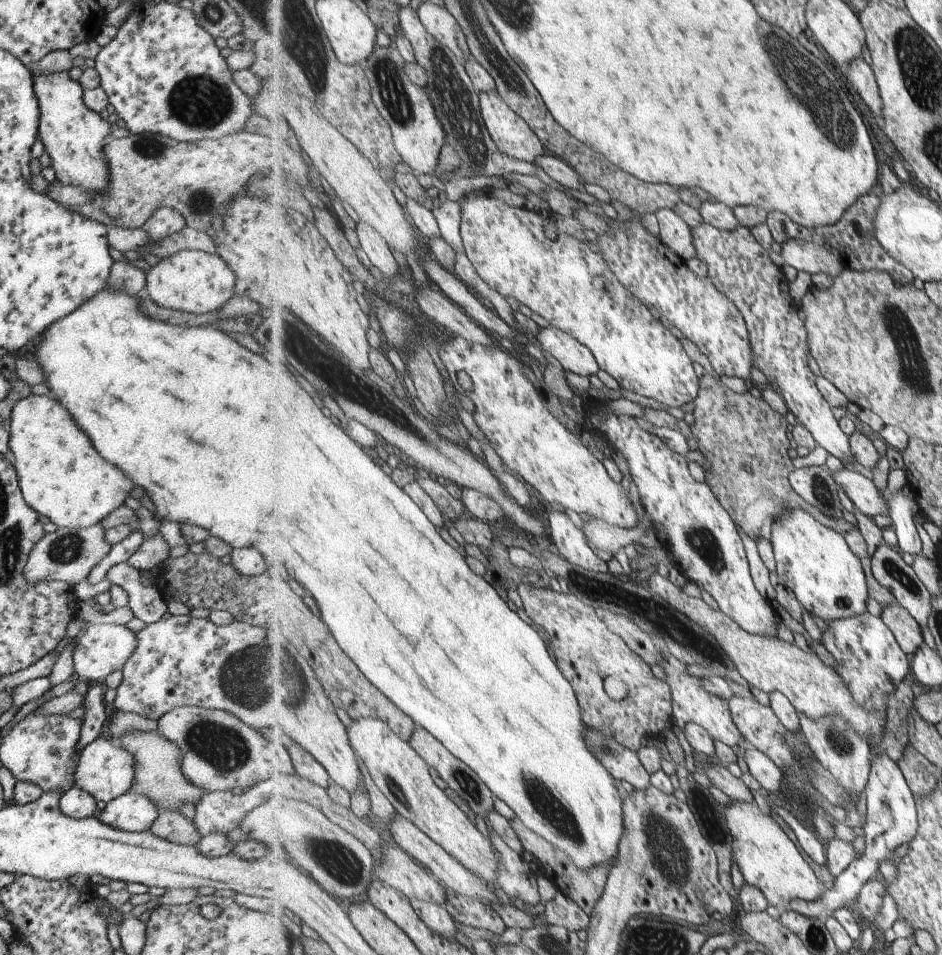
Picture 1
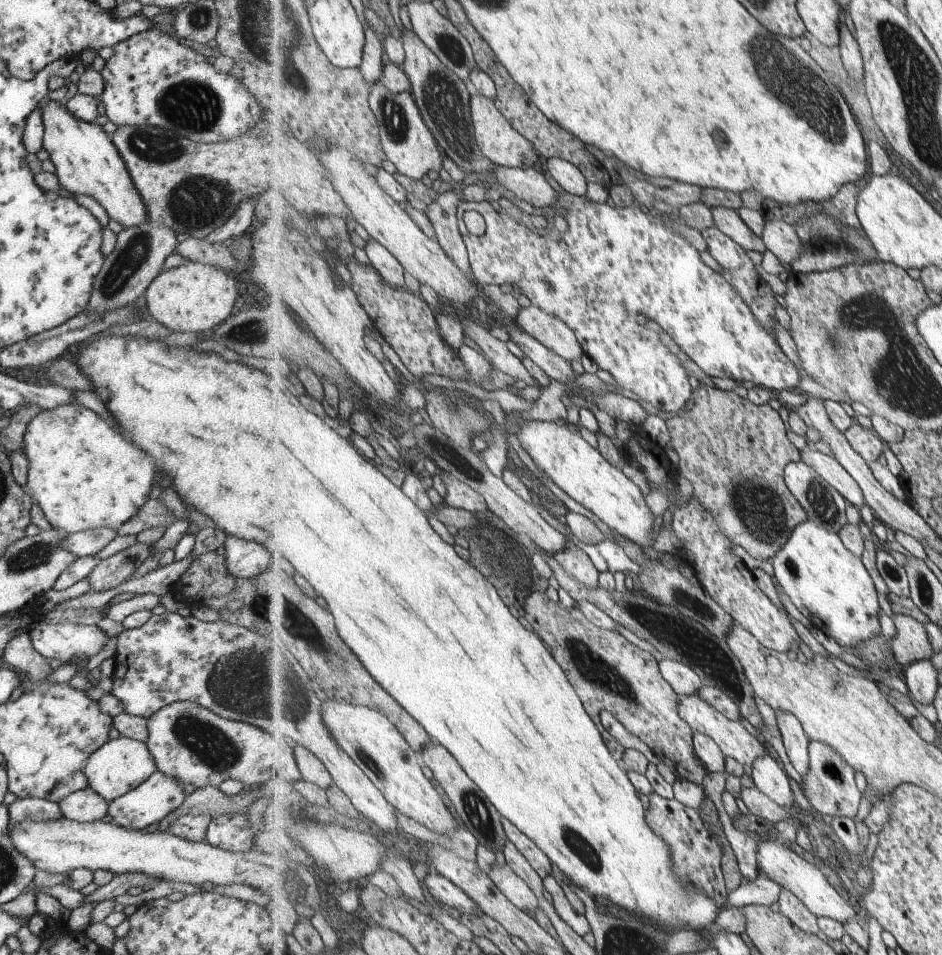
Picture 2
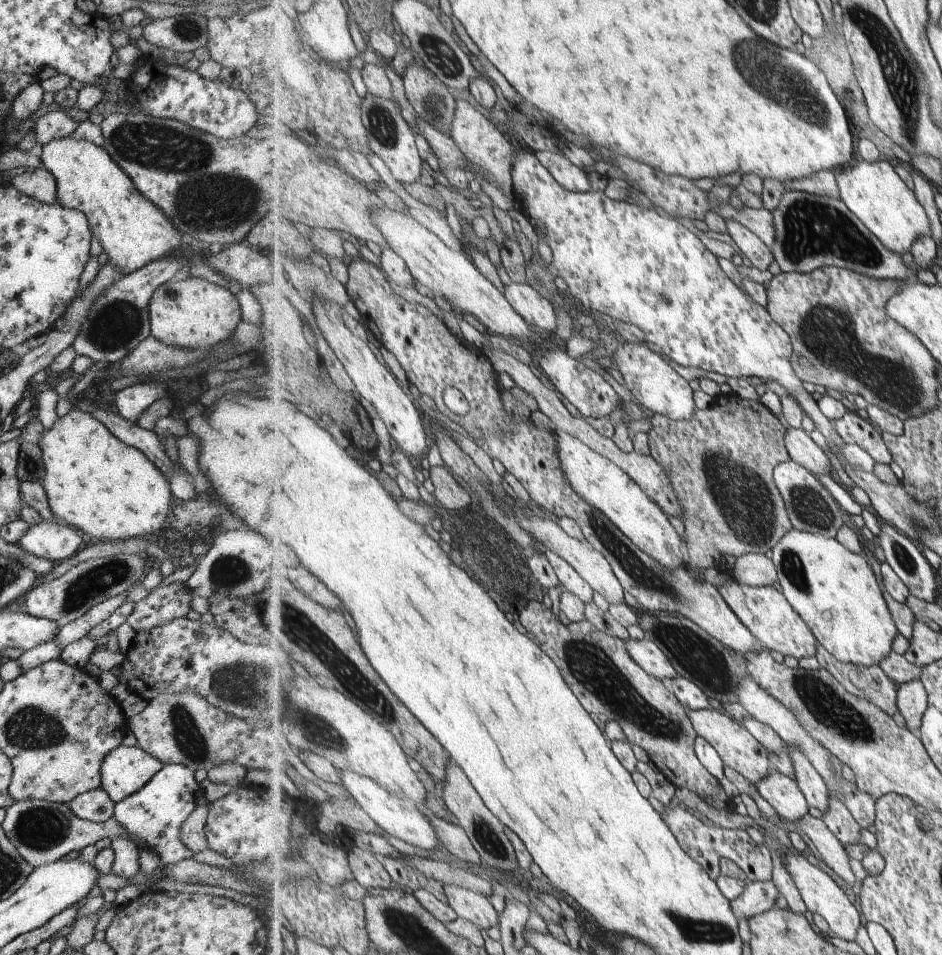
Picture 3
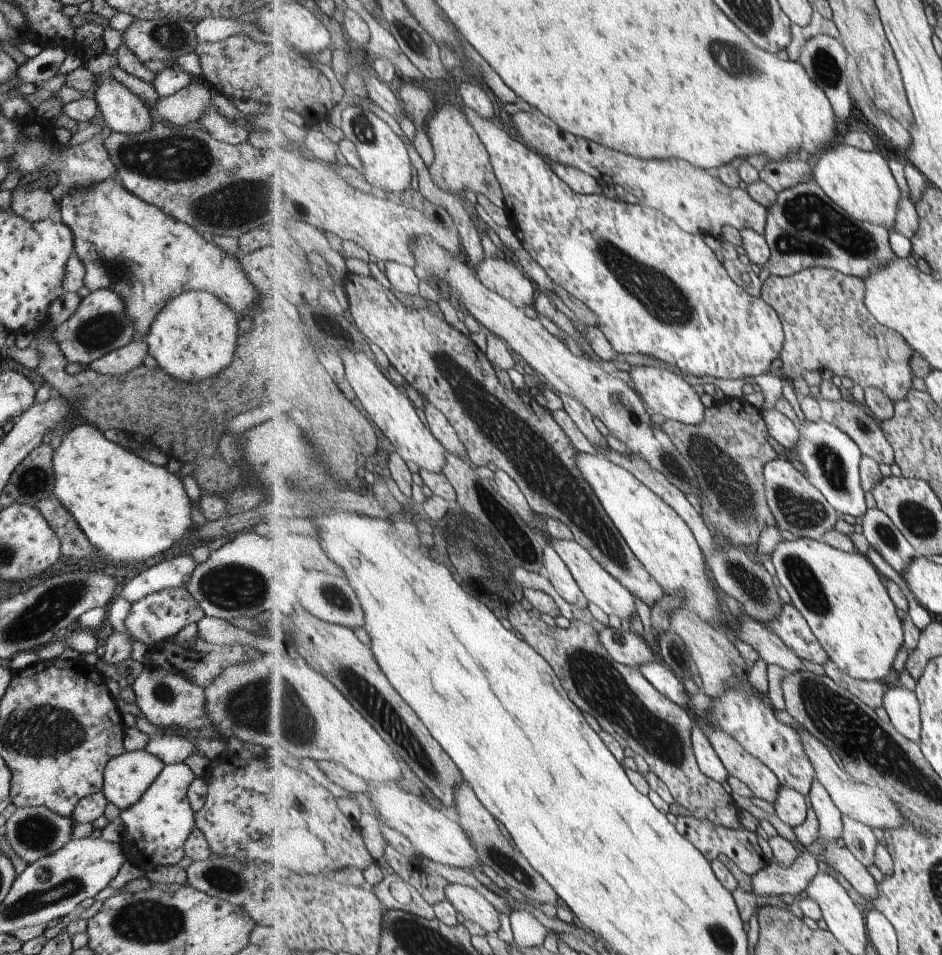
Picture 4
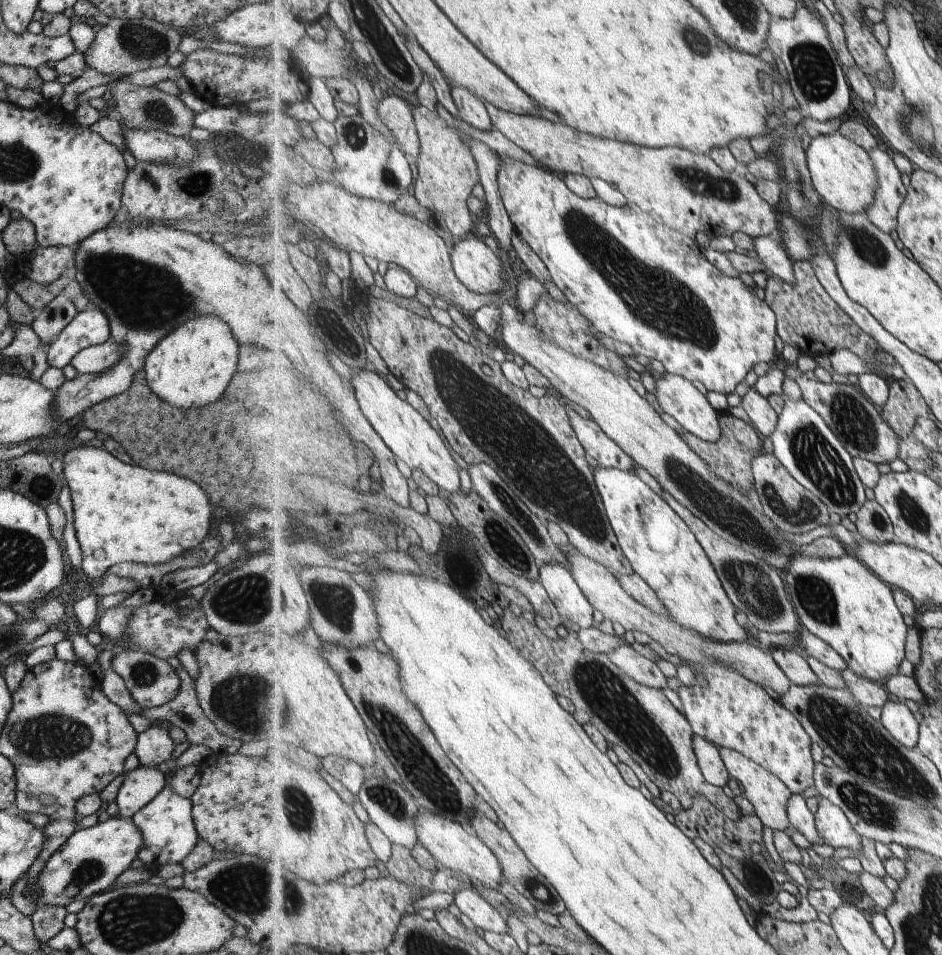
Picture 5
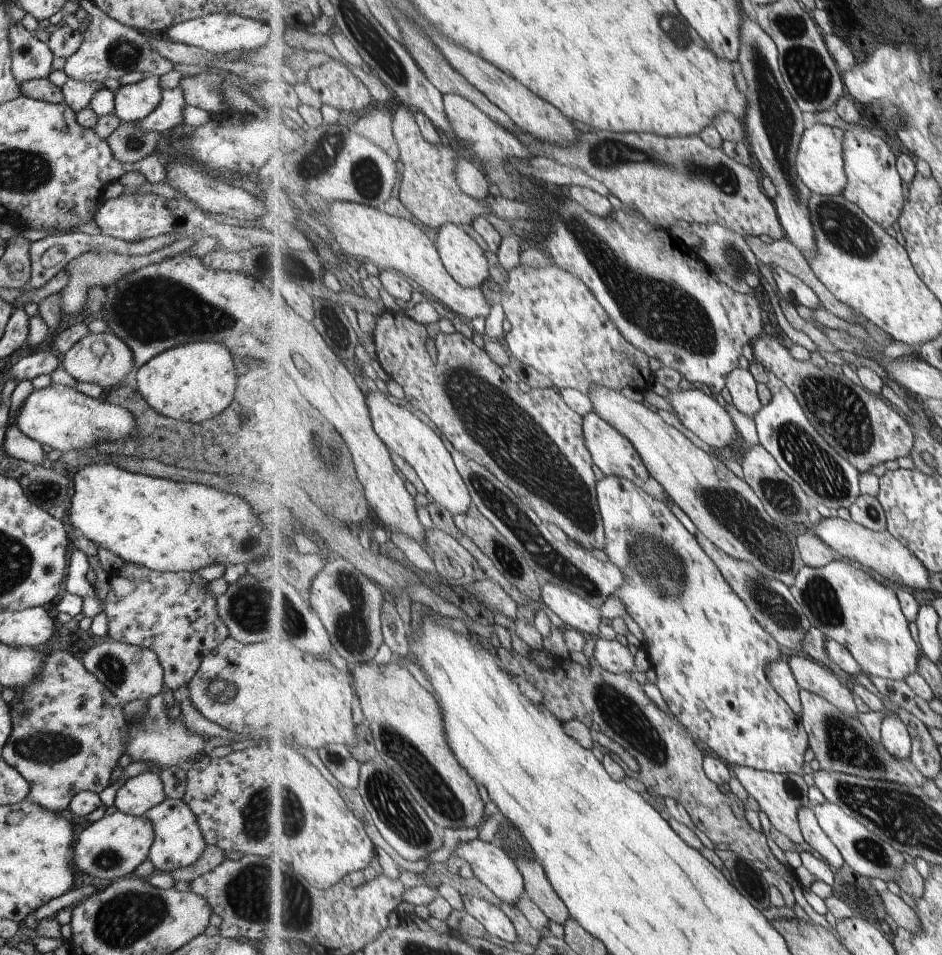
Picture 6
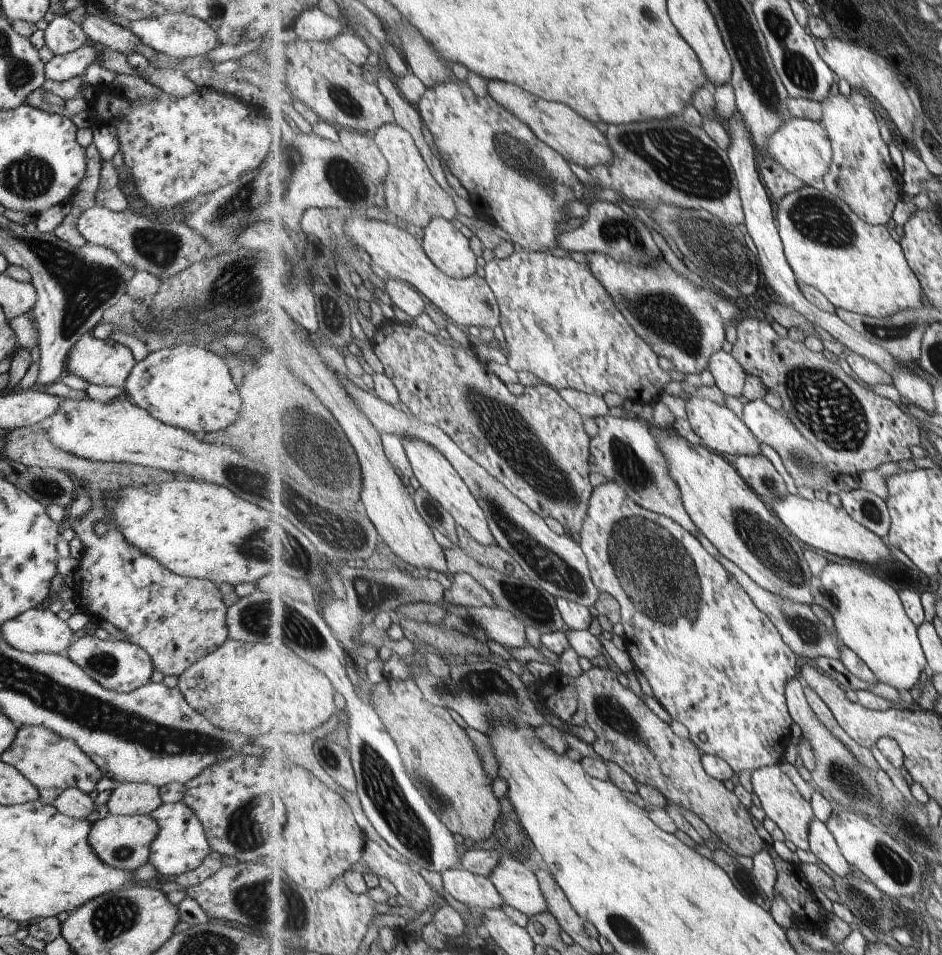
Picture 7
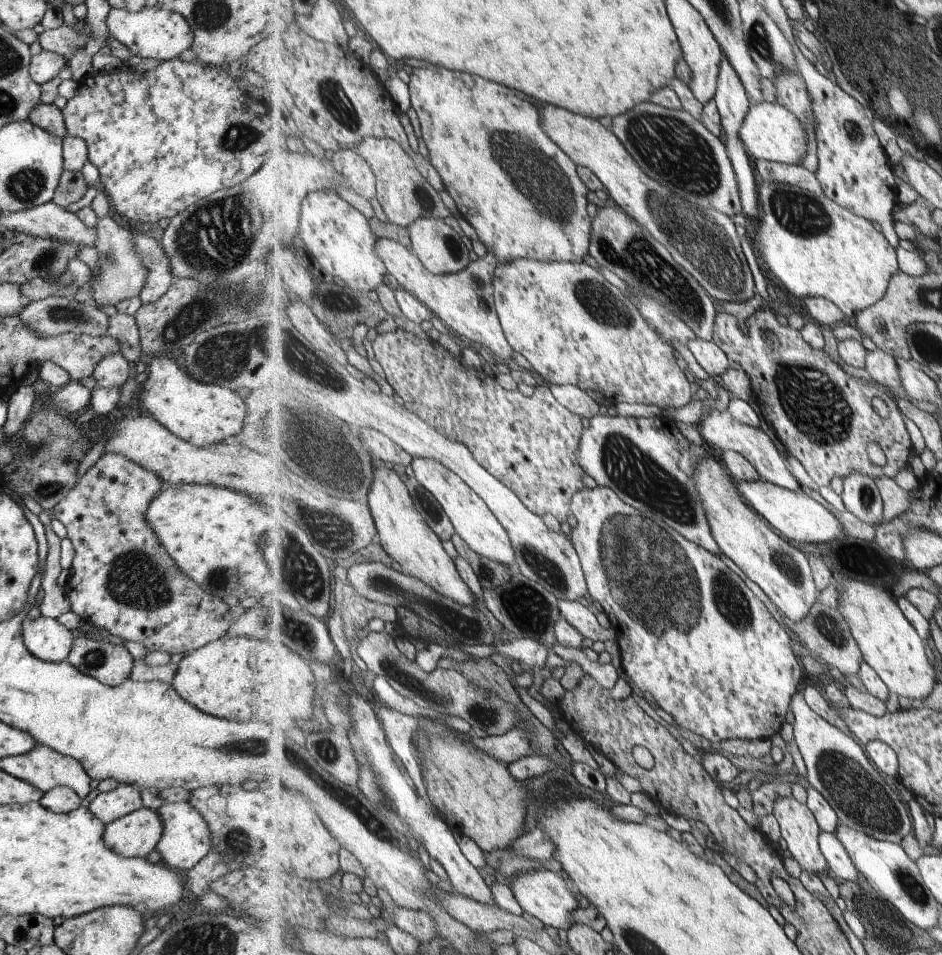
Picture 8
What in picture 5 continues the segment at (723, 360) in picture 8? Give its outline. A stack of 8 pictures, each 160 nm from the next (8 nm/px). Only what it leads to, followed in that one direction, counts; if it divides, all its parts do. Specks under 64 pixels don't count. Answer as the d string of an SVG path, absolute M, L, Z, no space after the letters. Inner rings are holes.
M749 387L741 406L761 435L768 437L774 433L780 421L780 414L771 406L769 399L763 398L757 390Z

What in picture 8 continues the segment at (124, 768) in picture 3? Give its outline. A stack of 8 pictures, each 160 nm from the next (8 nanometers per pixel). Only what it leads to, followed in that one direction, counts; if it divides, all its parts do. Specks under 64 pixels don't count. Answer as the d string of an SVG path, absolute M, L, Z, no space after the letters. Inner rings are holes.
M119 784L110 792L97 794L87 808L92 816L107 825L142 807L137 787Z

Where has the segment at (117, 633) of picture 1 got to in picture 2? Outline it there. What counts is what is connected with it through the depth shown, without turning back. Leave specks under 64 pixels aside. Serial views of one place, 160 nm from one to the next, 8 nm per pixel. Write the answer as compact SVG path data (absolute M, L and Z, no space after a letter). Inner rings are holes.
M37 622L27 631L32 647L45 660L58 658L63 664L95 656L110 635L97 625Z

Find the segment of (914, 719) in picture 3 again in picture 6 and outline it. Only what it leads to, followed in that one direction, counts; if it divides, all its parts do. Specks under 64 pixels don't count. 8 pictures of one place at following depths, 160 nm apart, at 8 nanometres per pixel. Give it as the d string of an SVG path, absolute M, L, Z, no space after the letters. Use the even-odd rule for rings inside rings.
M893 713L887 715L883 719L883 744L886 744L886 749L899 760L905 760L911 756L911 734L907 724Z

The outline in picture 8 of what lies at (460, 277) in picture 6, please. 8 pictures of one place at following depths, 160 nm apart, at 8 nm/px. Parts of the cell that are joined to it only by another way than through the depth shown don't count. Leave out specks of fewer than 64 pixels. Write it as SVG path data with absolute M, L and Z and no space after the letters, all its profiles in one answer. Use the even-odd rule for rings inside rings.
M422 217L407 229L410 232L411 247L417 252L421 264L435 275L462 272L471 266L471 260L475 260L475 256L471 256L471 240L463 236L463 232L455 232L455 228L447 224L447 220Z

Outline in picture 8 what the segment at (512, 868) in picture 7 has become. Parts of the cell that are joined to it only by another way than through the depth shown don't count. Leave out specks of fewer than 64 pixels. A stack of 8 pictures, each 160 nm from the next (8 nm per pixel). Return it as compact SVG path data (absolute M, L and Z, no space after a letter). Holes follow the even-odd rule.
M531 870L515 876L509 882L510 888L521 904L522 910L543 922L545 926L568 931L575 921L571 923L571 912L579 909L579 894L574 889L571 881L562 873L552 870Z

